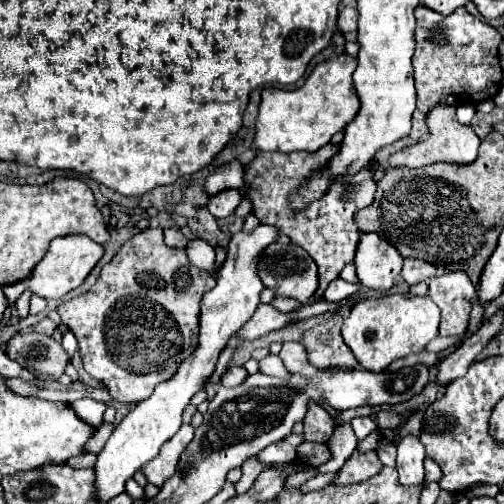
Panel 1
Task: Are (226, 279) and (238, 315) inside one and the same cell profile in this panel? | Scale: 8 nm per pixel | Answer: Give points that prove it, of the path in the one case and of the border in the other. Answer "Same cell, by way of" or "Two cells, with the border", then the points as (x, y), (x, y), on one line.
Same cell, by way of (228, 297)

